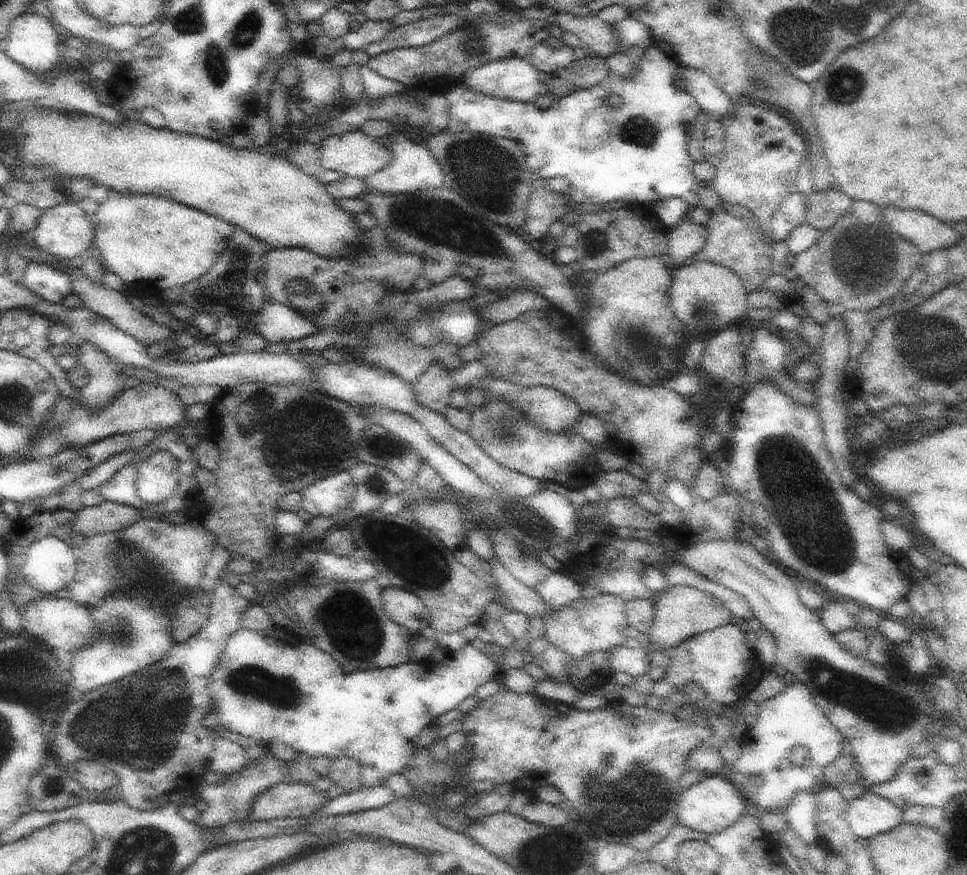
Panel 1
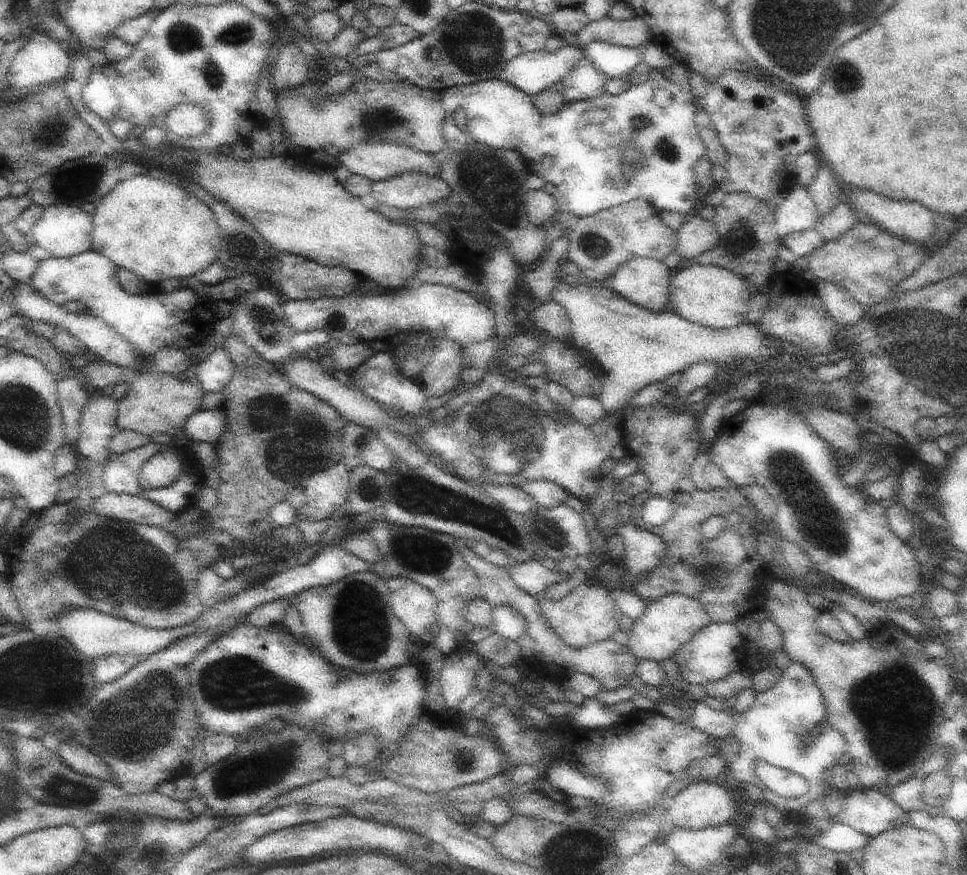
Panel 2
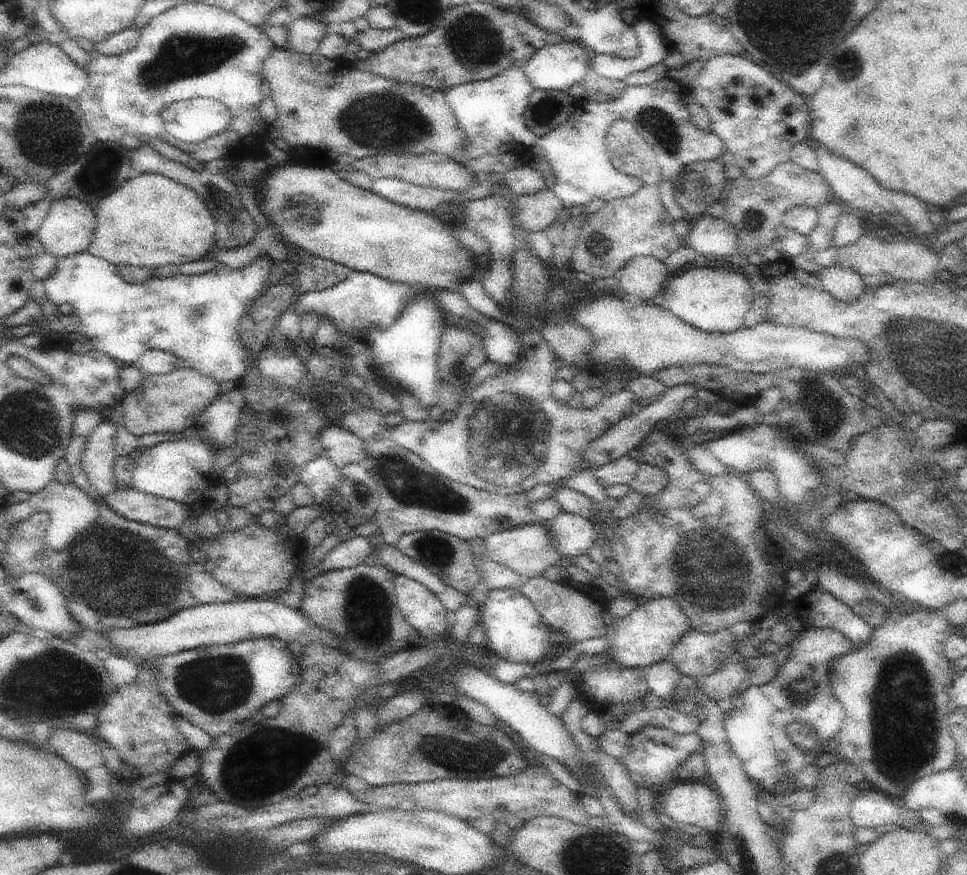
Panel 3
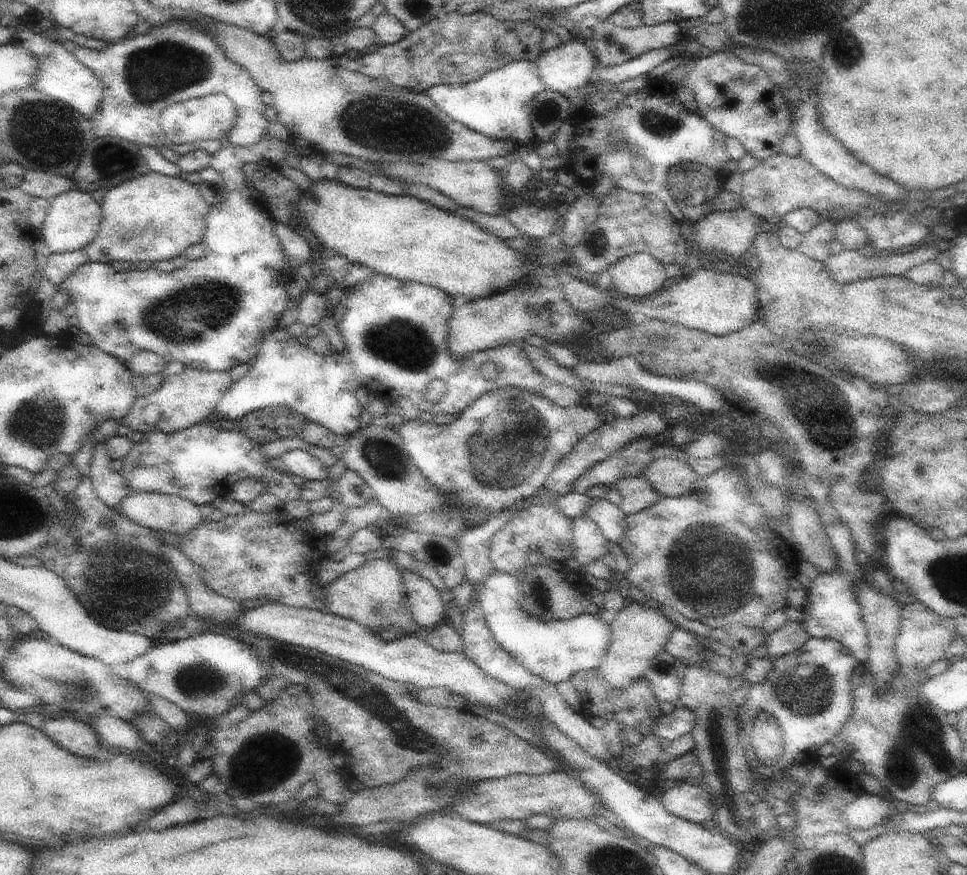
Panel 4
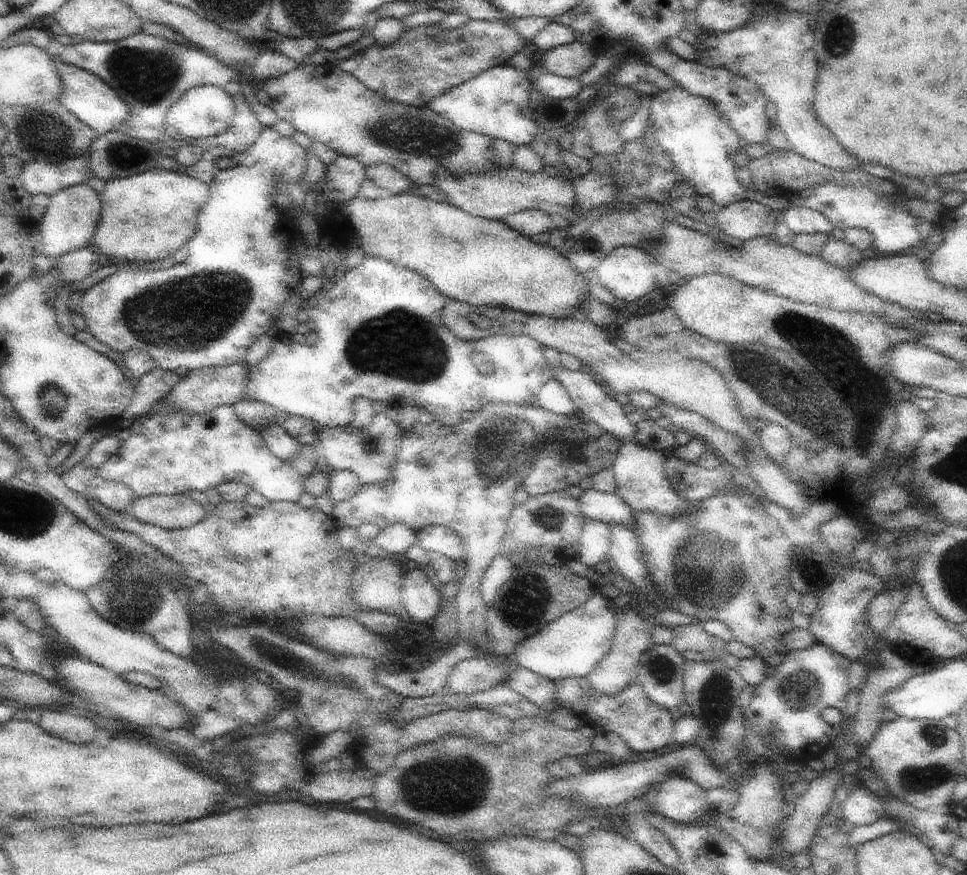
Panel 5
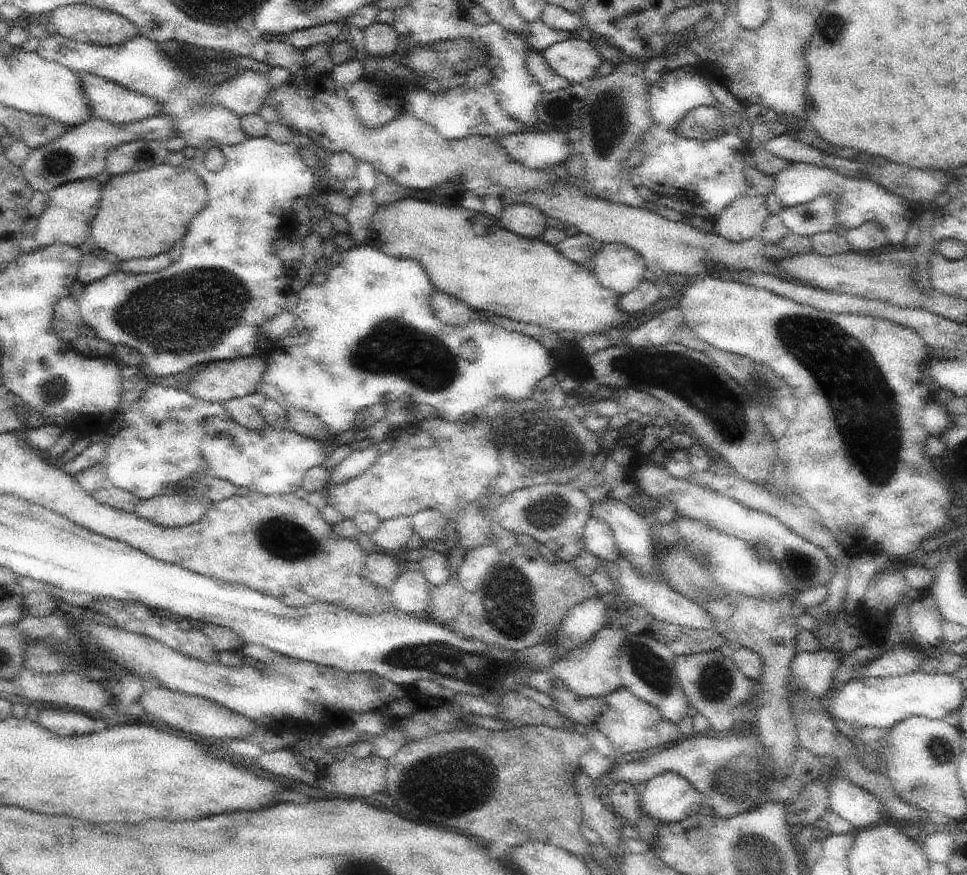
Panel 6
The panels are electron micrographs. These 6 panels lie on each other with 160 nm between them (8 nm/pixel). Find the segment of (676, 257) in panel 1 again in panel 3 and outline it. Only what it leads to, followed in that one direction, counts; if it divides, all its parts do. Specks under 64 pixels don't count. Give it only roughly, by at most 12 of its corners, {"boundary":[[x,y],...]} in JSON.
{"boundary":[[701,214],[686,244],[699,255],[731,256],[740,250],[726,219]]}

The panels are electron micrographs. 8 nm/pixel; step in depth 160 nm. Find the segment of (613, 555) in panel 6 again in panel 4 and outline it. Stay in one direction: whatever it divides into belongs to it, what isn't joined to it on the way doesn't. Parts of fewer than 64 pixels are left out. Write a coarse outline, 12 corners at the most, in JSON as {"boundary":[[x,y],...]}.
{"boundary":[[586,515],[573,519],[573,557],[585,568],[602,559],[607,540]]}

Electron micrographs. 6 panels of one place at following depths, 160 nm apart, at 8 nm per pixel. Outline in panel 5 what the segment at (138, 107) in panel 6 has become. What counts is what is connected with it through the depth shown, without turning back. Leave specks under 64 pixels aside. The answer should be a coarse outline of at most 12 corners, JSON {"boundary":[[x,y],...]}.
{"boundary":[[53,61],[59,101],[97,135],[116,130],[129,106],[101,78]]}

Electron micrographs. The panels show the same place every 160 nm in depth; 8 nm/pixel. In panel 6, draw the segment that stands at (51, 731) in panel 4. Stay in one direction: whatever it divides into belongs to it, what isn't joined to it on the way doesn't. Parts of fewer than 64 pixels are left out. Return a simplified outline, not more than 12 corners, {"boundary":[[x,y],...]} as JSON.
{"boundary":[[40,706],[37,721],[59,735],[100,733],[109,725],[81,711]]}

